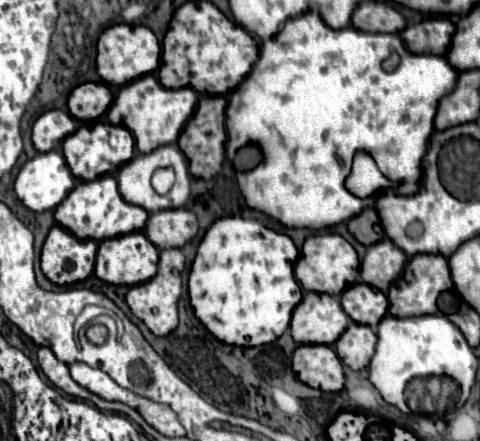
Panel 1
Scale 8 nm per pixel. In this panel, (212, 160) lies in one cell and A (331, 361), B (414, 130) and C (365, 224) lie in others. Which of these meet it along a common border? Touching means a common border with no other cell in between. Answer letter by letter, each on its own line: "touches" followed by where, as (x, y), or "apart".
A: apart
B: touches (225, 128)
C: apart

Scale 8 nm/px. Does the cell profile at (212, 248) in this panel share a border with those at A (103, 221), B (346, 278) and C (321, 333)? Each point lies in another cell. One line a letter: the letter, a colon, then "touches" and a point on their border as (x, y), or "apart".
A: apart
B: touches (294, 273)
C: touches (293, 310)

